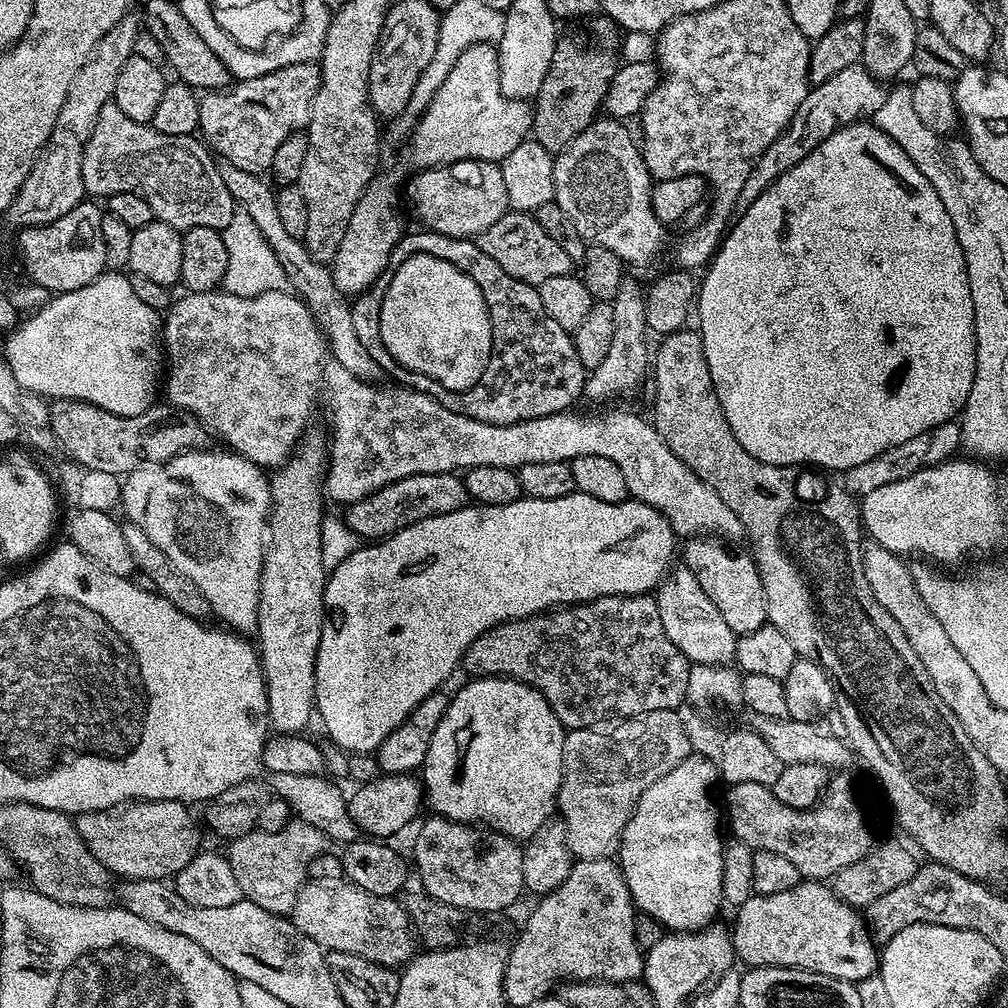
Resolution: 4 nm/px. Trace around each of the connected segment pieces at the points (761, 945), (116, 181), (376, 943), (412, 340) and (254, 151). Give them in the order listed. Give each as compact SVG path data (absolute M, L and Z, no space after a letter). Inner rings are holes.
M801 879L800 883L782 890L779 894L752 895L735 909L736 921L730 924L732 945L737 961L754 968L778 966L779 968L805 968L811 972L830 974L830 978L842 978L859 982L877 975L878 944L868 931L867 919L857 909L836 897L827 883Z
M109 102L102 106L98 122L84 147L82 182L85 193L92 198L107 198L119 192L133 192L146 198L146 202L150 202L153 217L166 222L171 228L187 230L194 226L210 226L223 230L237 211L238 205L233 200L230 190L226 190L226 182L222 182L216 166L217 161L213 153L195 135L162 134L151 124L126 118L126 114L118 110L116 103Z
M309 879L296 898L290 919L306 938L314 938L328 952L358 954L375 964L399 969L417 951L418 936L399 899L371 896L366 890L337 880Z
M430 254L411 256L399 261L395 267L392 281L387 281L380 311L380 337L384 348L390 350L392 357L406 366L406 370L430 378L435 387L456 394L472 390L484 374L482 366L486 362L490 342L484 304L476 290L477 280L466 274L466 265L451 264Z
M315 62L282 66L258 78L240 80L223 90L205 91L200 96L199 135L220 160L228 160L242 170L267 173L278 146L286 142L293 130L307 125L319 85L320 65Z

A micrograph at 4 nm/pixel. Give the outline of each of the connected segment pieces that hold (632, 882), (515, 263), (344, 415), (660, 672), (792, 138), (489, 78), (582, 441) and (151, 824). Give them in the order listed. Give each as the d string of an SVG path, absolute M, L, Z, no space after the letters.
M688 756L670 774L662 774L638 802L626 830L618 853L620 873L626 878L626 886L632 902L643 915L654 918L668 932L690 932L709 927L724 898L724 850L725 837L720 837L722 820L716 817L716 804L712 801L712 787L718 784L718 764L704 756Z
M510 210L494 226L482 230L480 236L475 237L474 242L486 254L486 258L494 258L506 274L518 278L522 282L538 286L546 282L546 278L558 278L558 274L573 275L574 265L570 254L542 230L542 226L536 220L532 212L517 212Z
M223 290L188 292L179 300L180 297L167 309L162 320L162 344L166 349L166 384L168 380L169 397L167 396L167 399L175 407L194 414L194 418L198 418L215 439L217 436L218 439L225 440L228 443L225 445L237 456L245 456L246 459L262 469L275 470L287 462L289 456L292 455L292 449L300 443L305 435L304 427L307 426L308 419L312 416L312 407L316 404L316 392L320 392L324 388L325 394L328 395L328 412L332 415L332 444L330 440L330 451L326 456L326 496L329 501L337 500L341 506L347 506L374 494L379 488L393 484L395 480L401 480L414 474L459 473L461 470L478 466L498 466L499 468L518 470L526 463L526 456L516 452L520 448L519 442L508 437L511 432L514 432L513 425L494 426L486 422L478 422L474 418L463 416L454 410L446 410L446 406L442 406L432 396L415 392L413 388L403 386L379 388L379 383L360 380L354 374L350 374L350 370L346 370L346 366L342 366L333 358L326 336L321 325L317 324L316 319L312 316L312 311L301 297L291 291L267 292L257 296L235 296Z
M645 594L599 596L597 600L587 600L584 604L569 604L521 620L508 620L486 630L474 638L474 642L470 642L464 651L462 668L472 678L509 676L511 680L529 684L544 695L546 702L550 702L554 714L565 729L571 730L630 720L654 710L679 709L679 704L683 705L688 699L692 664L666 635L655 595Z
M860 62L844 67L838 74L827 78L826 82L811 85L806 98L802 98L802 102L797 104L794 118L790 118L782 134L778 134L778 138L774 138L774 142L766 146L762 158L754 162L750 178L746 178L744 185L735 193L737 209L743 210L751 206L777 178L786 174L786 170L798 166L798 162L802 162L806 154L826 142L830 134L848 124L857 123L861 118L875 117L876 112L882 110L882 102L886 102L888 94L889 89Z
M491 43L474 44L461 54L423 112L408 152L416 170L459 160L501 162L532 131L532 108L523 100L511 100L502 94L500 63Z
M569 410L533 420L523 420L514 428L516 432L528 432L531 428L545 428L545 438L556 448L550 449L549 452L536 452L534 459L538 462L562 462L563 460L571 462L574 458L583 456L610 458L622 470L622 478L626 478L629 493L643 504L657 508L672 523L672 528L681 537L692 538L697 534L707 534L712 538L729 536L730 539L736 540L739 536L745 535L744 524L738 518L738 514L730 510L726 502L722 502L722 498L706 480L698 478L698 474L694 474L694 470L690 470L690 466L686 466L686 462L678 458L678 454L674 454L670 446L666 446L666 442L652 425L651 419L644 417L643 420L632 412L608 412L605 416L579 416L576 410Z
M137 800L119 810L81 812L75 822L86 846L117 877L168 880L201 851L200 828L192 811L183 800Z

